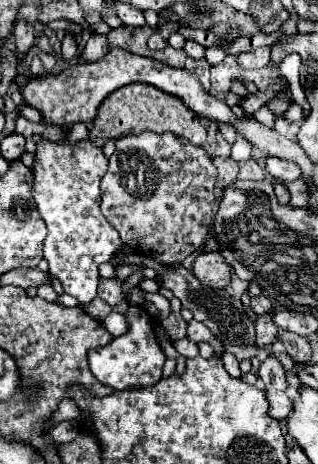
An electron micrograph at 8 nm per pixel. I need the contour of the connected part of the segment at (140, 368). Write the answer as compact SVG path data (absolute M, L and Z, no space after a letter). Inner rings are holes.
M133 304L125 312L125 318L129 318L129 328L125 336L113 338L105 348L91 348L89 358L87 358L89 368L101 384L111 386L113 390L127 390L127 388L141 388L141 386L157 384L157 380L161 380L165 354L155 336L153 320L145 308L133 306Z

